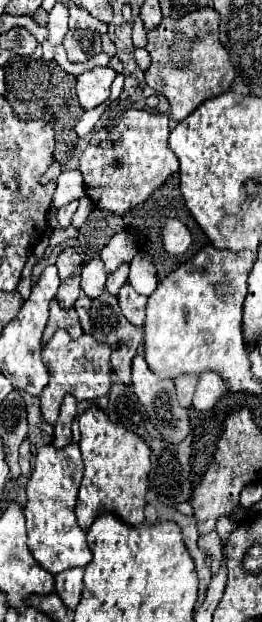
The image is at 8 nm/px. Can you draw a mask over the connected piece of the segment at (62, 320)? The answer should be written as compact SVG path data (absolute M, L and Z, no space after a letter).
M53 300L53 302L51 302L51 316L49 316L47 328L45 328L45 332L43 332L43 344L47 344L47 340L51 340L51 336L53 336L55 330L59 330L59 328L67 330L73 340L77 340L77 338L83 334L81 326L79 326L79 316L77 316L77 312L75 312L73 308L71 308L71 310L63 310L63 308L57 304L57 300Z

